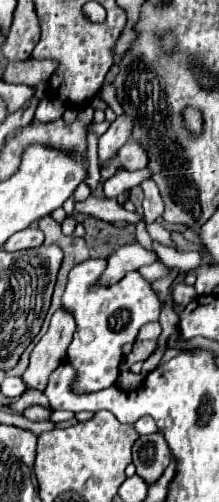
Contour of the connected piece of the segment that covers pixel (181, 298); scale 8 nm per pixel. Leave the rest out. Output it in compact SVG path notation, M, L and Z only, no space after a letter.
M180 282L173 291L174 302L184 307L195 298L197 298L195 288L193 286L186 285L184 282Z

